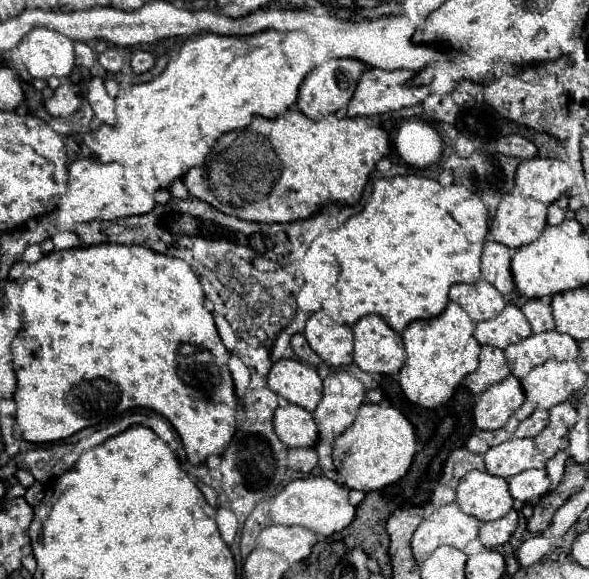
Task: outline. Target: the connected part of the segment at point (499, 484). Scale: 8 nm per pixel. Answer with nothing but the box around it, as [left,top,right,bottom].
[456,470,514,520]

